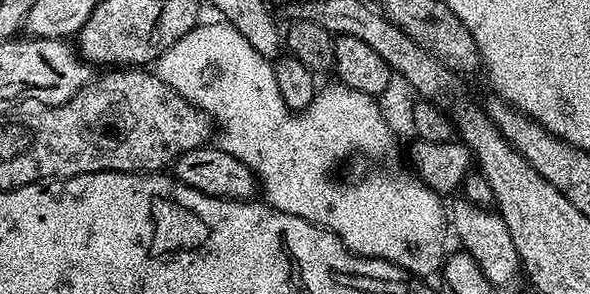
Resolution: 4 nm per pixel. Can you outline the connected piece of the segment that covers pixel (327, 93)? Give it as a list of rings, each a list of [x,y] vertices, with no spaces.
[[[219,22],[220,24],[199,23],[197,28],[193,28],[188,34],[184,34],[184,38],[180,38],[180,42],[176,42],[164,53],[159,56],[156,61],[156,75],[161,78],[172,90],[176,90],[177,94],[182,95],[190,104],[194,105],[199,111],[206,113],[211,121],[216,125],[216,144],[217,147],[223,148],[228,154],[232,154],[232,158],[236,158],[240,162],[244,162],[244,166],[248,166],[254,171],[257,183],[260,185],[261,195],[264,197],[265,203],[270,207],[280,210],[284,214],[296,214],[296,218],[304,218],[308,222],[312,222],[316,226],[320,226],[324,230],[328,230],[332,234],[336,234],[340,238],[340,242],[344,242],[344,246],[349,252],[355,252],[358,256],[367,256],[368,258],[376,258],[377,260],[387,260],[396,266],[400,266],[403,270],[410,273],[414,278],[430,278],[430,276],[439,271],[440,265],[444,259],[444,251],[442,252],[442,218],[444,222],[444,212],[442,216],[442,200],[443,197],[439,193],[431,190],[428,185],[422,183],[417,175],[410,176],[389,176],[386,172],[374,172],[371,176],[363,178],[359,184],[341,184],[338,180],[330,177],[330,171],[334,168],[337,160],[346,160],[349,156],[354,156],[357,152],[363,152],[366,156],[386,156],[394,148],[396,137],[390,131],[389,124],[385,120],[379,101],[373,96],[364,94],[360,90],[352,90],[347,88],[341,82],[334,82],[331,88],[315,91],[314,100],[311,101],[306,108],[301,110],[293,110],[290,112],[287,97],[280,94],[280,90],[274,84],[274,65],[269,59],[263,59],[261,54],[252,48],[252,43],[247,38],[241,36],[240,31],[227,22]]]

